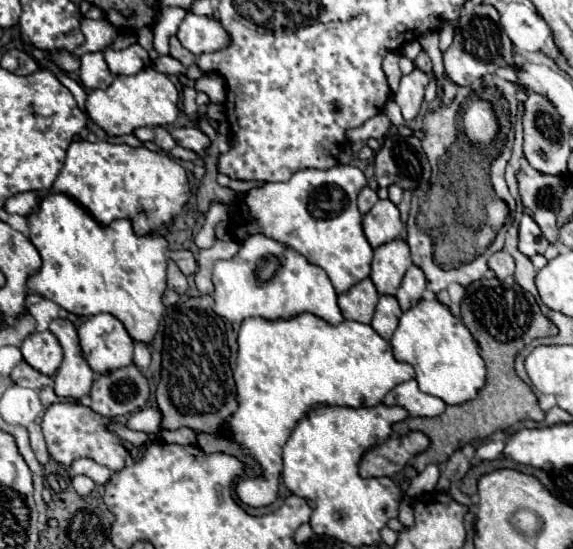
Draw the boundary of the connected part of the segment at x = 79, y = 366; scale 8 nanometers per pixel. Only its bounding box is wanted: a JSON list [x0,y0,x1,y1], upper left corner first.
[50,319,94,399]

